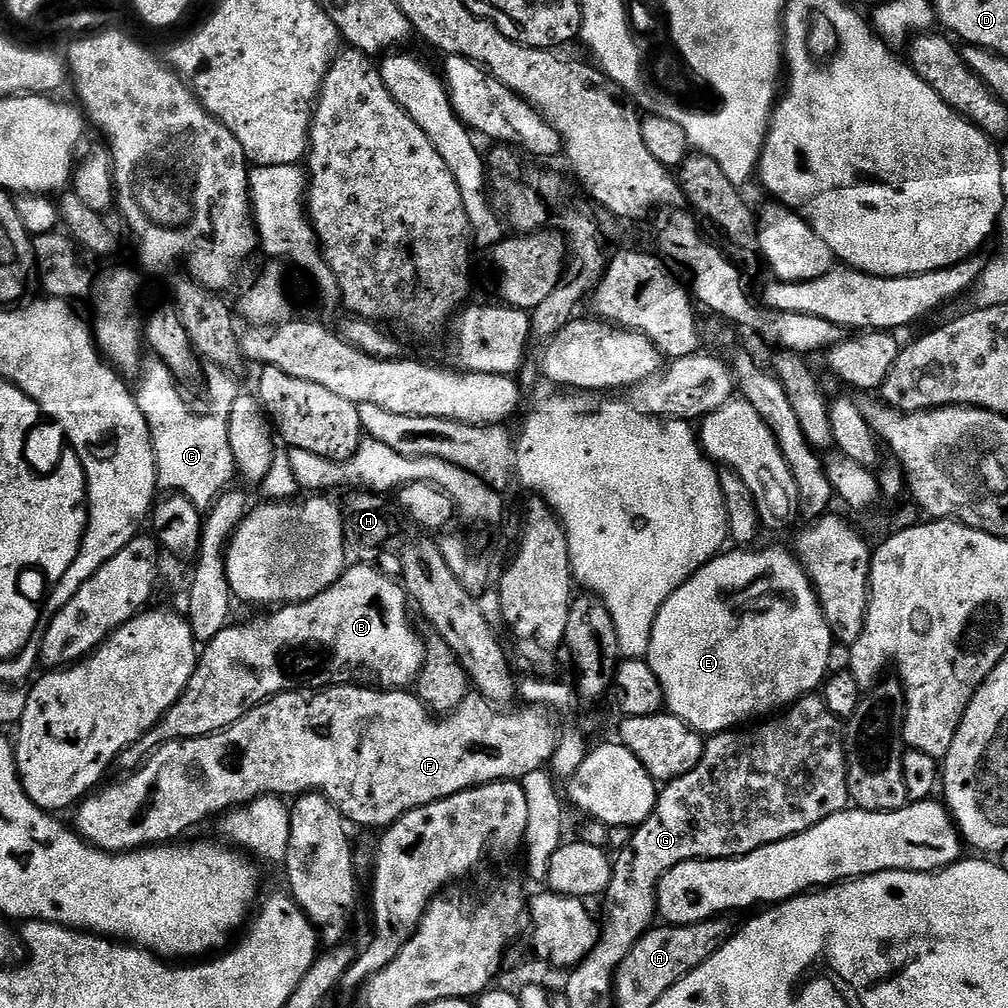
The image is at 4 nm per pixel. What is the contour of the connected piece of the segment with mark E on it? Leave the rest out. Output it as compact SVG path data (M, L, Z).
M756 546L751 550L732 550L736 552L725 551L721 555L712 557L685 584L678 586L678 590L674 590L670 598L666 598L666 602L658 610L652 627L646 659L654 670L654 674L658 674L658 682L662 682L662 694L667 711L701 734L730 732L747 725L744 723L754 719L755 716L771 717L795 704L801 696L815 693L830 672L828 663L832 660L832 648L834 649L832 631L826 622L824 611L820 609L820 599L817 598L816 591L812 589L810 578L804 573L804 567L789 549L787 552L784 548L760 547Z

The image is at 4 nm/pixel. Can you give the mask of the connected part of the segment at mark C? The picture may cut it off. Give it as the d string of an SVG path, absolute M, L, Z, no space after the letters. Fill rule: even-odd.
M159 358L151 359L143 361L140 389L137 387L134 395L150 426L150 438L156 455L157 485L165 493L185 496L194 502L196 508L208 510L231 485L228 483L232 480L232 474L237 473L228 437L228 415L238 395L236 384L232 381L235 379L223 368L212 366L207 369L212 412L199 416L184 401L180 393L181 385L171 370Z

